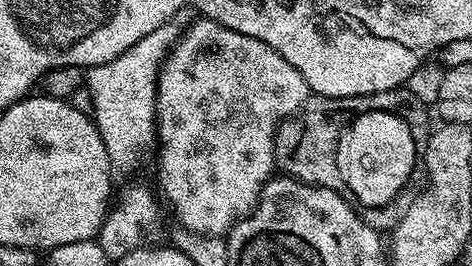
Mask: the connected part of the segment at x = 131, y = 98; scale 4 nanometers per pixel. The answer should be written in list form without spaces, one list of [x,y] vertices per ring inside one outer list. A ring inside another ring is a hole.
[[[172,21],[161,25],[161,29],[153,29],[149,37],[141,37],[137,45],[129,45],[129,49],[121,53],[121,57],[113,57],[113,61],[105,61],[105,65],[90,68],[85,75],[85,86],[79,87],[77,93],[73,93],[70,97],[69,102],[73,106],[93,116],[101,133],[101,141],[105,141],[105,149],[109,153],[112,168],[133,166],[150,147],[152,150],[156,146],[155,98],[159,92],[159,71],[163,67],[163,60],[171,52],[171,46],[181,34],[181,27],[177,24],[178,22]]]

